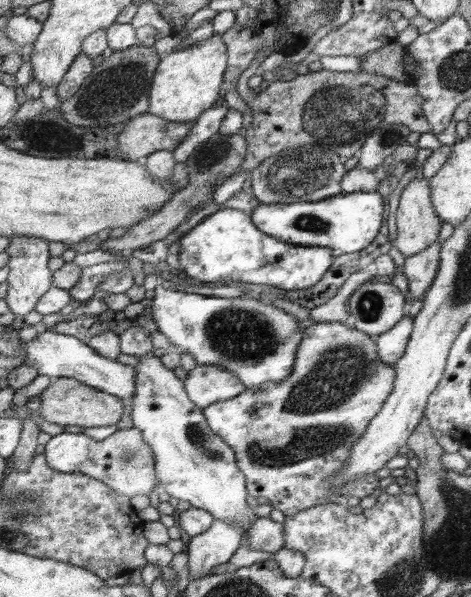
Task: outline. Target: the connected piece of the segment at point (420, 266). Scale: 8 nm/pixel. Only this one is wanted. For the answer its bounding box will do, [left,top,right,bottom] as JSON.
[404,239,441,303]

